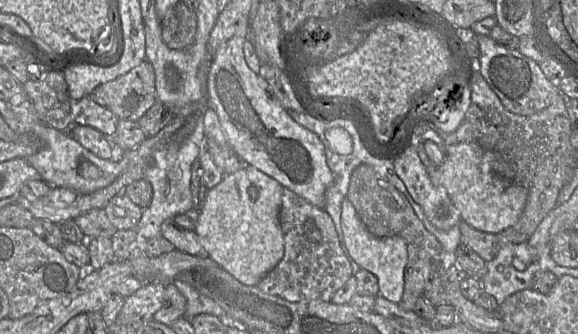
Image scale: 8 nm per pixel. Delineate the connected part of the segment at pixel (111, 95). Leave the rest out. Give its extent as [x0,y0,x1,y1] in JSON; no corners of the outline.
[103,60,156,120]

